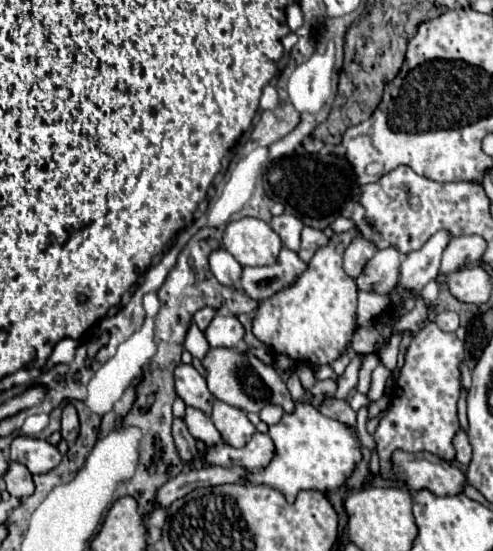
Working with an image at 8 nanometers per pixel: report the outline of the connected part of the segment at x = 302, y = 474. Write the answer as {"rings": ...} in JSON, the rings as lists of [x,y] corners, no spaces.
{"rings":[[[298,403],[294,413],[284,415],[278,425],[272,425],[270,437],[276,445],[276,457],[268,467],[250,473],[248,481],[270,485],[282,491],[288,501],[294,501],[300,489],[332,491],[342,487],[362,459],[362,445],[356,429],[336,419],[324,417],[316,407],[308,403]]]}

